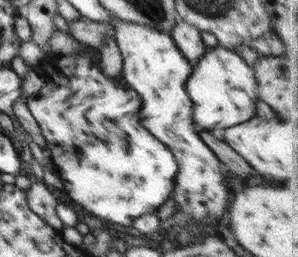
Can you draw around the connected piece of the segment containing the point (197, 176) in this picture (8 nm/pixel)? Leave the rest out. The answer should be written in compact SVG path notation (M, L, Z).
M114 17L114 38L118 49L122 54L122 78L139 94L142 101L142 108L139 111L140 125L144 126L157 140L160 140L171 151L178 164L178 171L175 175L175 186L172 199L176 204L177 211L183 212L188 220L186 225L196 228L199 224L204 225L221 218L229 200L227 188L223 181L225 169L222 162L215 156L215 153L206 145L200 137L197 125L192 119L193 102L186 91L186 82L191 76L193 64L191 64L178 49L171 35L167 35L160 30L153 30L142 24L135 24L120 20Z

